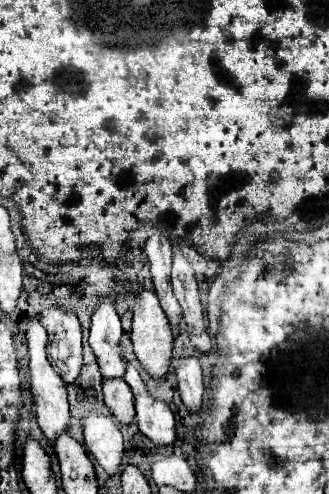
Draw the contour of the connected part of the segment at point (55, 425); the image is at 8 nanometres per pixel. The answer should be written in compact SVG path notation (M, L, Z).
M30 318L28 324L28 350L30 350L30 388L34 394L34 402L36 402L36 416L38 416L38 424L42 434L46 436L48 444L54 446L56 438L68 432L68 424L70 424L70 406L68 406L68 394L66 394L66 384L64 380L60 380L60 376L56 376L54 368L48 364L46 358L46 330L40 324L38 318Z

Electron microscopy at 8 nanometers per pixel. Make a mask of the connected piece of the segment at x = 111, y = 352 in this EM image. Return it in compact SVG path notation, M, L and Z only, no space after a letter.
M104 298L92 316L92 328L90 328L90 348L96 354L100 374L104 380L122 378L126 372L126 360L118 350L120 336L122 336L120 318L112 302Z

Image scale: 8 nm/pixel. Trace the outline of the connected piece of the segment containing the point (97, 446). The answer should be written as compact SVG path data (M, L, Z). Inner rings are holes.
M90 412L82 418L82 428L84 428L86 448L96 458L96 462L104 468L104 472L108 476L120 472L124 446L122 446L122 434L116 420L112 416Z

